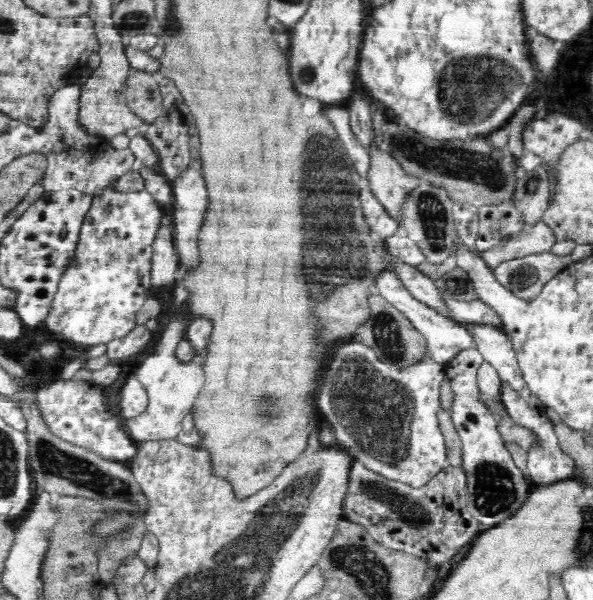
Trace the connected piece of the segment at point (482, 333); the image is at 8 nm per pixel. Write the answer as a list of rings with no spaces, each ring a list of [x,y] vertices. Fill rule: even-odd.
[[[458,322],[457,324],[466,327],[472,333],[474,346],[482,353],[484,360],[490,362],[498,371],[504,383],[508,383],[532,408],[542,408],[541,400],[536,398],[527,387],[518,366],[517,354],[512,341],[502,328],[468,322]]]

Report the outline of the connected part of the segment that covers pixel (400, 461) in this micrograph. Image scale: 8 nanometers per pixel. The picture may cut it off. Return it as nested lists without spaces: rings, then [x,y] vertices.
[[[350,338],[330,350],[330,360],[320,378],[320,390],[316,394],[316,406],[332,424],[337,445],[360,457],[365,467],[384,477],[421,487],[432,480],[438,472],[448,468],[448,452],[445,437],[439,426],[440,387],[446,378],[445,366],[434,361],[430,350],[413,365],[398,365],[382,362],[374,349]]]

